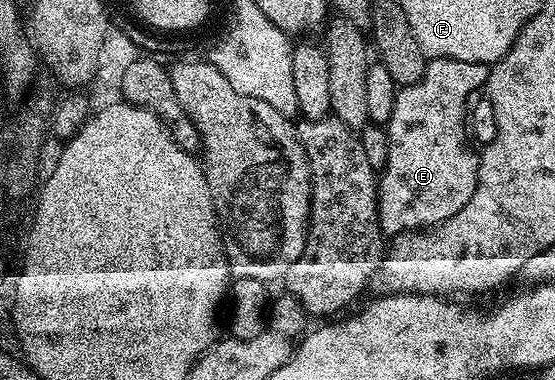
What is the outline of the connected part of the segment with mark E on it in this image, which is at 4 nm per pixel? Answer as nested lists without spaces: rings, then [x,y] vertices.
[[[429,59],[422,81],[399,88],[394,101],[394,113],[386,125],[388,156],[383,171],[378,175],[378,221],[385,236],[395,237],[403,231],[418,231],[437,227],[442,221],[454,217],[474,197],[480,156],[477,148],[468,144],[468,131],[464,128],[464,114],[468,111],[468,98],[488,81],[487,63]]]

